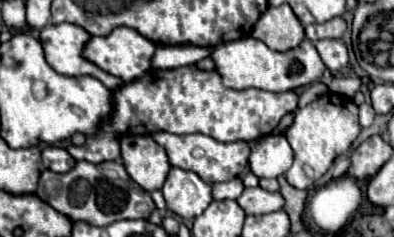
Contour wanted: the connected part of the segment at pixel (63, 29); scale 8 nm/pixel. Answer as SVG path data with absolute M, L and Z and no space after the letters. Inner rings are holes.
M49 24L41 30L41 44L49 66L63 76L95 76L109 90L117 90L121 80L103 72L93 62L83 58L83 48L91 40L91 34L75 24Z

